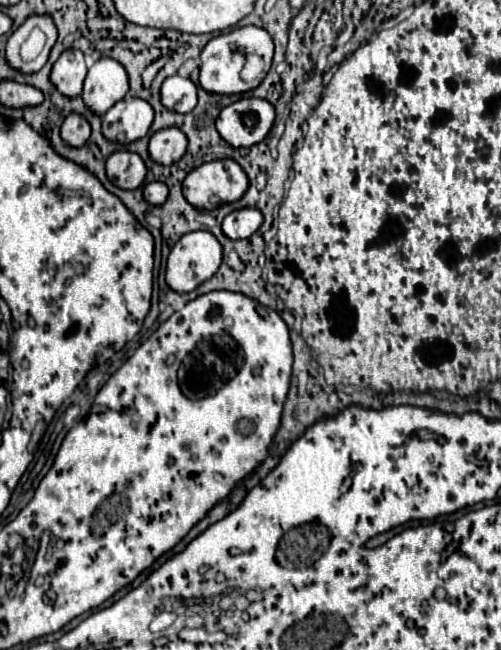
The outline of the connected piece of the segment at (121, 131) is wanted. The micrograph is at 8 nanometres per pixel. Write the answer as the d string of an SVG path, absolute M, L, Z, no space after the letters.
M126 95L102 115L102 133L110 141L130 143L144 137L154 121L154 109L148 101Z

